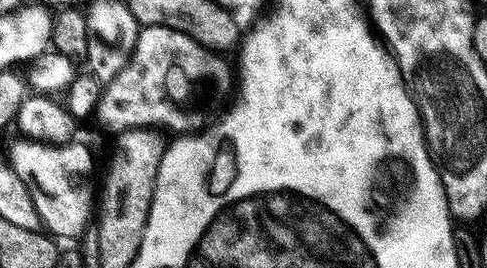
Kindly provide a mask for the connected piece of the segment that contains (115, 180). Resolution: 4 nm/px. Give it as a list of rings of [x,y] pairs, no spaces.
[[[134,127],[122,131],[116,136],[117,152],[105,171],[105,188],[101,191],[101,208],[95,211],[95,227],[97,223],[97,243],[101,247],[130,247],[136,249],[141,246],[145,226],[151,213],[153,190],[157,184],[157,174],[161,158],[167,146],[167,139],[158,130],[147,127]]]

